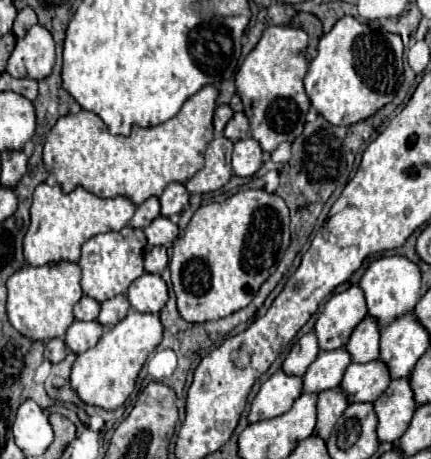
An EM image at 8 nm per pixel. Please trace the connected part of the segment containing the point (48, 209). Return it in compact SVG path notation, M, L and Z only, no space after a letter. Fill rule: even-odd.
M41 183L35 193L33 193L33 203L31 203L31 225L23 241L23 251L25 259L29 265L39 267L45 263L55 263L55 261L79 261L81 255L81 245L91 239L93 235L107 233L107 231L119 231L123 229L129 219L135 213L135 203L129 197L113 197L113 199L103 199L97 197L83 187L75 187L71 193L63 193L61 187Z

